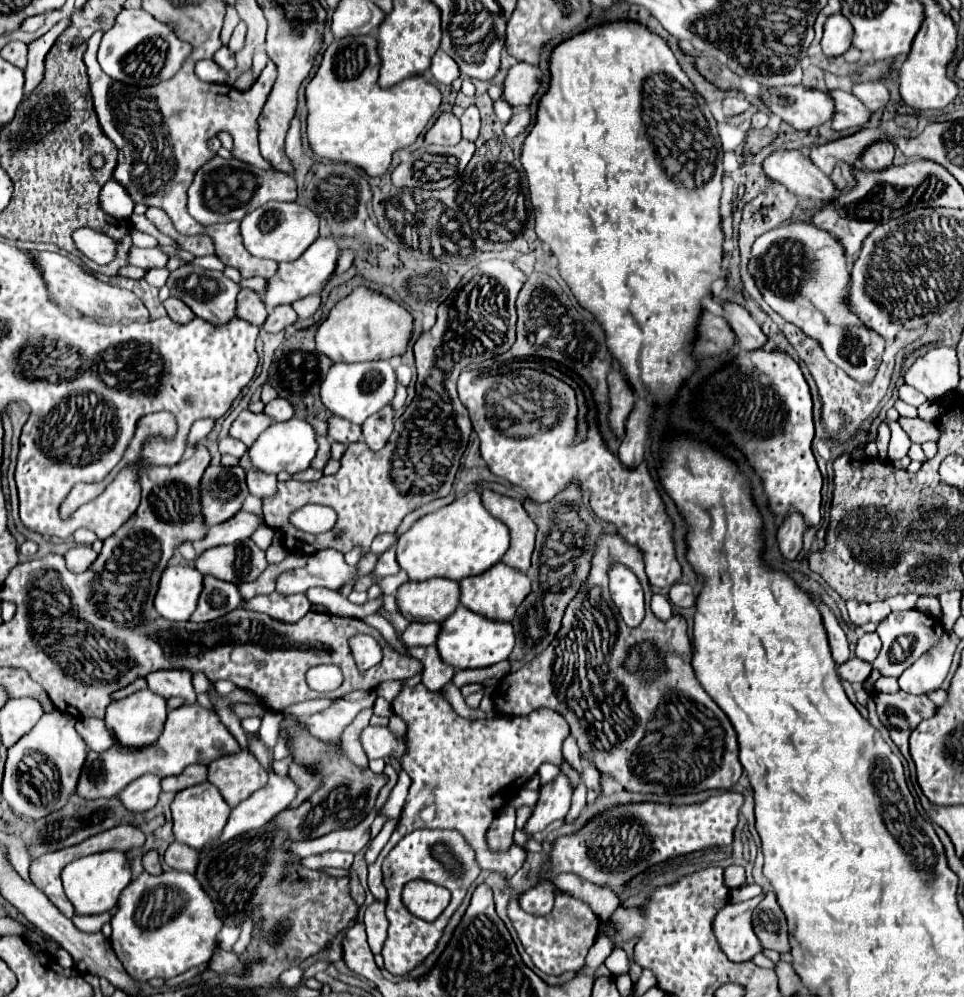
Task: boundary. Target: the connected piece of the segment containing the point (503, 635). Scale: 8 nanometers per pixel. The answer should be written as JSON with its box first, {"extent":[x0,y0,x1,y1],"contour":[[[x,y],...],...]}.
{"extent":[438,605,514,669],"contour":[[[460,605],[444,623],[438,637],[438,651],[444,663],[456,669],[476,669],[476,667],[490,667],[508,659],[514,649],[514,629],[508,621],[488,619],[478,615],[464,605]]]}

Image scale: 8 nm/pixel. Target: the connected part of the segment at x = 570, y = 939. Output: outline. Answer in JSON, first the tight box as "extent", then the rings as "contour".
{"extent":[508,887,600,975],"contour":[[[556,887],[556,903],[554,911],[548,915],[528,915],[522,911],[518,899],[510,899],[508,903],[508,917],[518,933],[518,939],[522,941],[526,953],[532,957],[532,963],[548,973],[548,975],[562,975],[566,971],[580,971],[584,967],[584,959],[588,955],[588,949],[592,947],[596,935],[598,935],[598,925],[600,919],[598,915],[588,907],[588,903],[572,897],[570,893],[564,893]]]}

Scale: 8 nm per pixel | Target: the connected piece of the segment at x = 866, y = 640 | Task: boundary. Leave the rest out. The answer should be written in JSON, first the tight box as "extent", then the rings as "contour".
{"extent":[856,633,880,663],"contour":[[[864,633],[864,635],[858,639],[858,645],[856,645],[856,657],[858,657],[858,659],[872,663],[874,657],[878,655],[878,651],[880,651],[878,633]]]}

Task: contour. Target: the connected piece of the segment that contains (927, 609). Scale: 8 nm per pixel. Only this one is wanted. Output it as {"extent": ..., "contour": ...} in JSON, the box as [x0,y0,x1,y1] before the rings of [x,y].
{"extent":[914,596,941,619],"contour":[[[921,596],[914,609],[923,612],[925,615],[930,615],[934,619],[941,619],[941,609],[937,597]]]}

